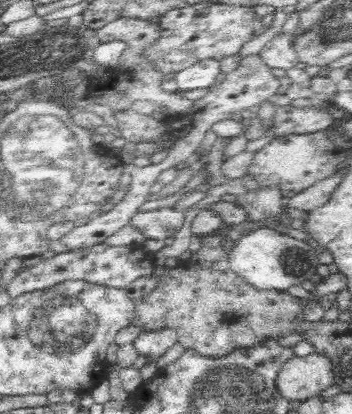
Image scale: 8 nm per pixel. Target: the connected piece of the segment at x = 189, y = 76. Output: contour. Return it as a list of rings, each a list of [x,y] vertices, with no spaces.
[[[202,60],[178,72],[174,79],[178,83],[178,91],[183,94],[199,88],[212,88],[219,74],[221,74],[221,69],[218,60]]]

